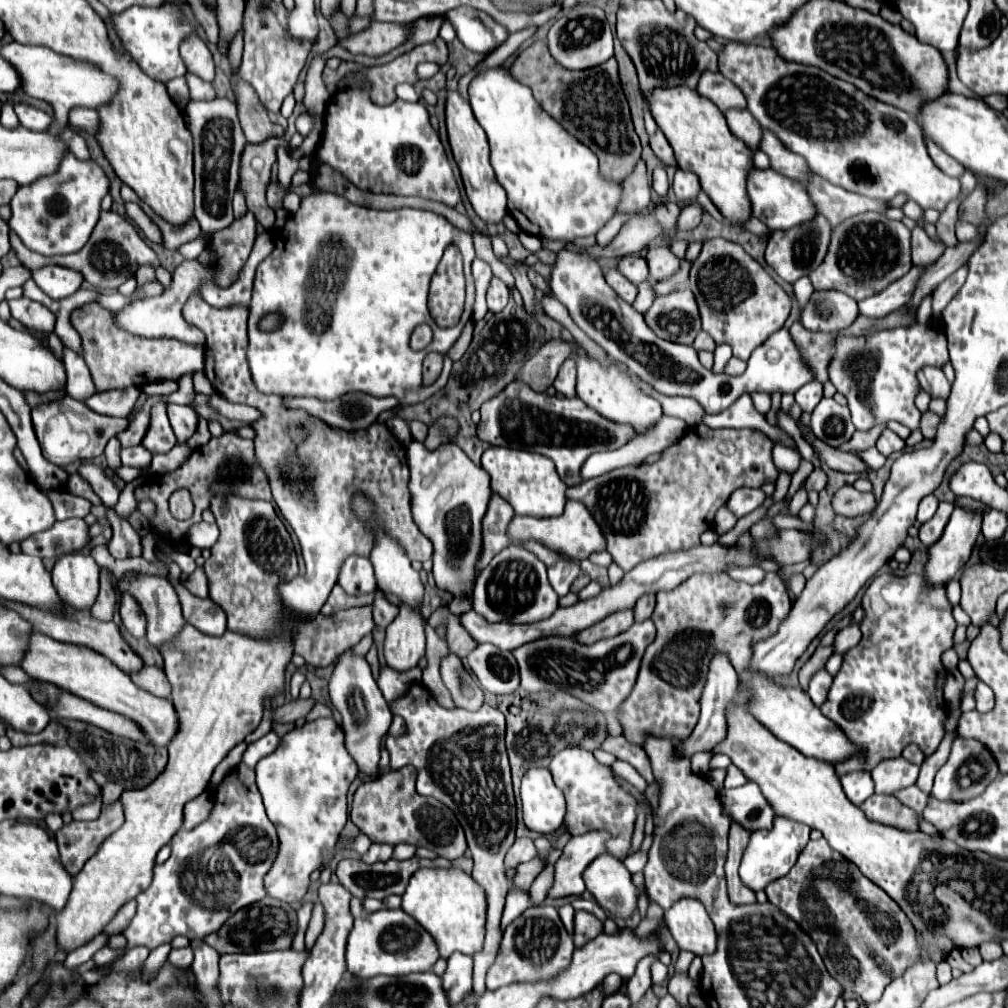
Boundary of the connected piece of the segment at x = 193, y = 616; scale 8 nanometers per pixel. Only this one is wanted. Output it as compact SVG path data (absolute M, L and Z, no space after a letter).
M155 548L157 558L169 567L169 580L179 595L181 607L183 607L183 617L187 623L191 623L193 627L197 627L199 631L203 631L205 635L223 635L227 631L225 625L225 613L223 609L219 609L219 605L215 605L211 599L199 599L195 595L191 595L181 583L178 582L181 575L181 569L172 561L167 561Z

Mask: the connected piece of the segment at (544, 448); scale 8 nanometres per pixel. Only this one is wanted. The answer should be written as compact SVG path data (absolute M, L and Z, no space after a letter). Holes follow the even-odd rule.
M513 381L499 395L491 397L481 407L481 421L477 425L477 435L489 445L501 445L511 449L523 449L549 457L559 477L567 485L579 483L579 469L583 461L595 451L613 451L631 439L631 427L617 425L591 407L587 407L579 397L549 397L547 393L535 393L529 385ZM603 431L603 445L601 445Z

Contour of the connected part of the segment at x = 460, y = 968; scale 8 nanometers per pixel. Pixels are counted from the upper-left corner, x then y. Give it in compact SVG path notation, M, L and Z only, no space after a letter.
M453 953L447 959L447 969L443 973L443 991L447 993L449 1005L455 1007L471 993L471 971L473 971L473 957Z

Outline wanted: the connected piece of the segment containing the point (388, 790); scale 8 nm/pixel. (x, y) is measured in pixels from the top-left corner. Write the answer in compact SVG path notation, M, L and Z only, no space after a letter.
M405 765L397 771L389 771L379 779L363 783L353 795L351 821L373 841L373 843L409 843L435 851L445 859L459 859L467 851L465 833L453 811L433 797L423 797L415 791L417 771Z

